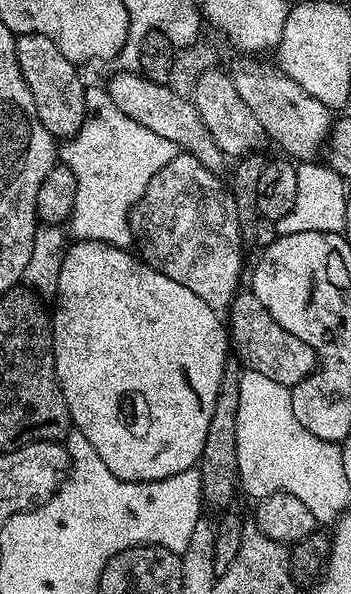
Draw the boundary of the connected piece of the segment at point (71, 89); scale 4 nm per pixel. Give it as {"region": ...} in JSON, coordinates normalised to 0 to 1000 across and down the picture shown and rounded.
{"region":[[[74,57],[46,61],[46,96],[74,145],[97,165],[97,185],[108,185],[108,199],[120,212],[162,237],[191,239],[234,219],[234,205],[245,199],[245,136],[228,130],[231,116],[154,77],[142,64],[120,57]]]}

